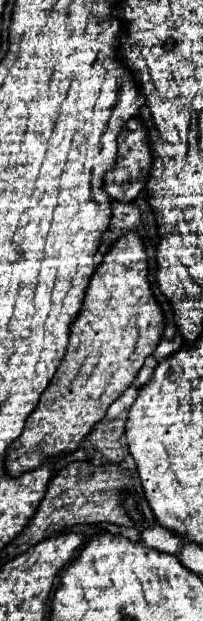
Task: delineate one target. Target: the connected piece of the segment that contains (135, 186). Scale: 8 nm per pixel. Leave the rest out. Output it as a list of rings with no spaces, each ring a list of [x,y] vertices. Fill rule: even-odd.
[[[137,117],[129,119],[125,123],[123,131],[125,133],[121,137],[121,143],[117,139],[117,161],[115,161],[115,167],[105,175],[103,189],[105,189],[105,193],[109,195],[111,201],[129,203],[129,201],[135,201],[137,195],[145,189],[145,183],[149,179],[149,171],[151,171],[151,165],[153,165],[153,157],[151,157],[151,151],[149,151],[149,133],[141,127],[141,121]]]

